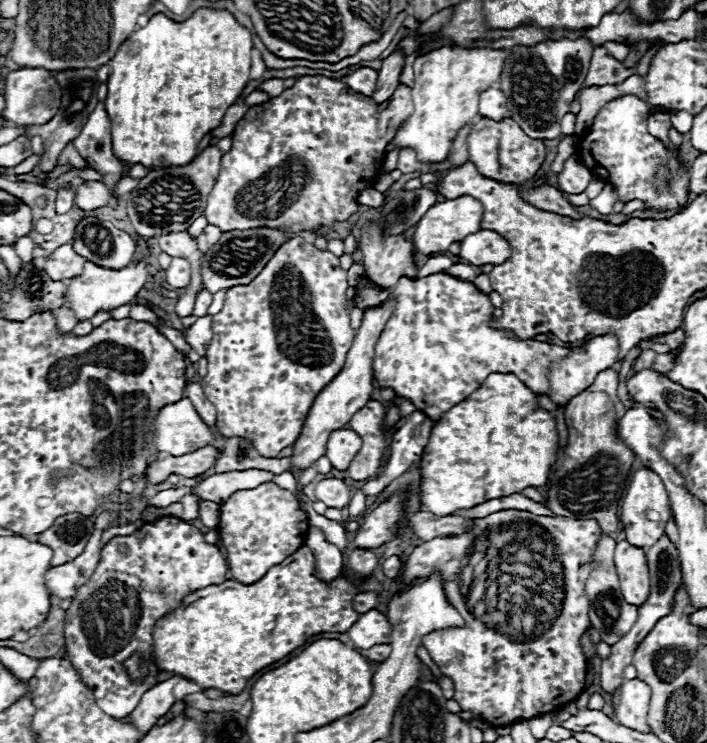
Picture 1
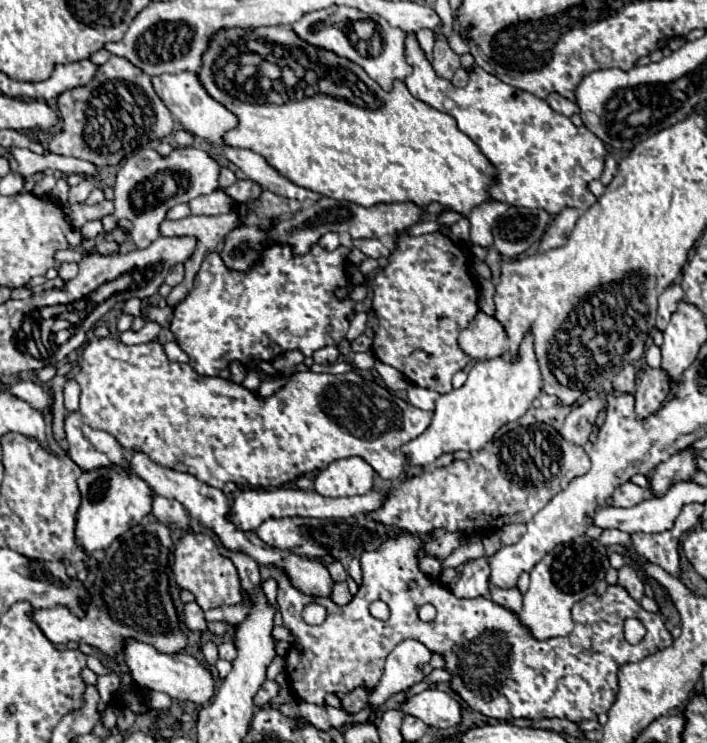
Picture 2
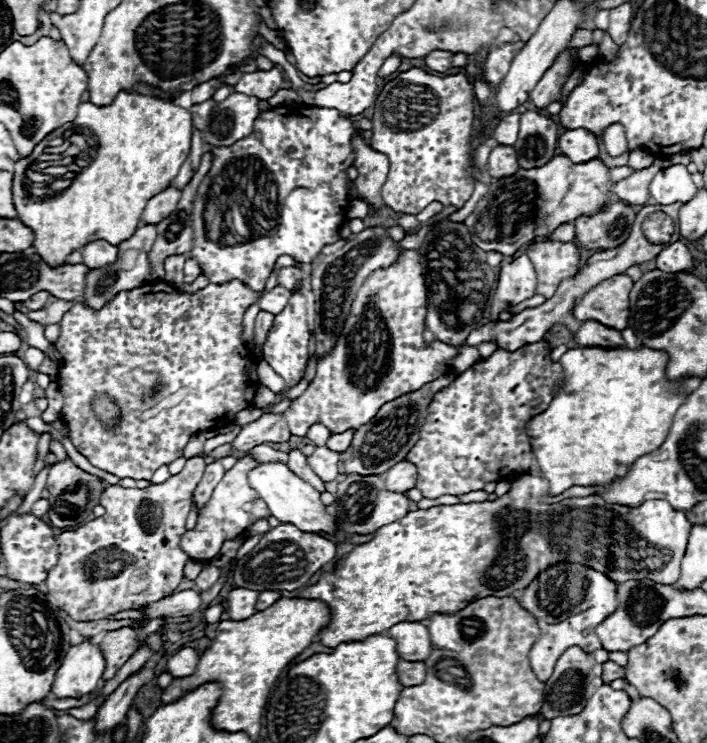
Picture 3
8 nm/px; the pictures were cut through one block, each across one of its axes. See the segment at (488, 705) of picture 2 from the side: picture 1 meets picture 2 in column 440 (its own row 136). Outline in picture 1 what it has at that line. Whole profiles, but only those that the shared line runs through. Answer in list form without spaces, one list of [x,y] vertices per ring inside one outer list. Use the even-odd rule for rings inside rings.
[[[630,94],[608,102],[580,142],[580,160],[586,166],[592,166],[596,176],[614,186],[618,202],[636,198],[654,212],[684,208],[690,196],[690,162],[668,154],[664,142],[648,134],[648,116],[650,108],[638,96]]]

